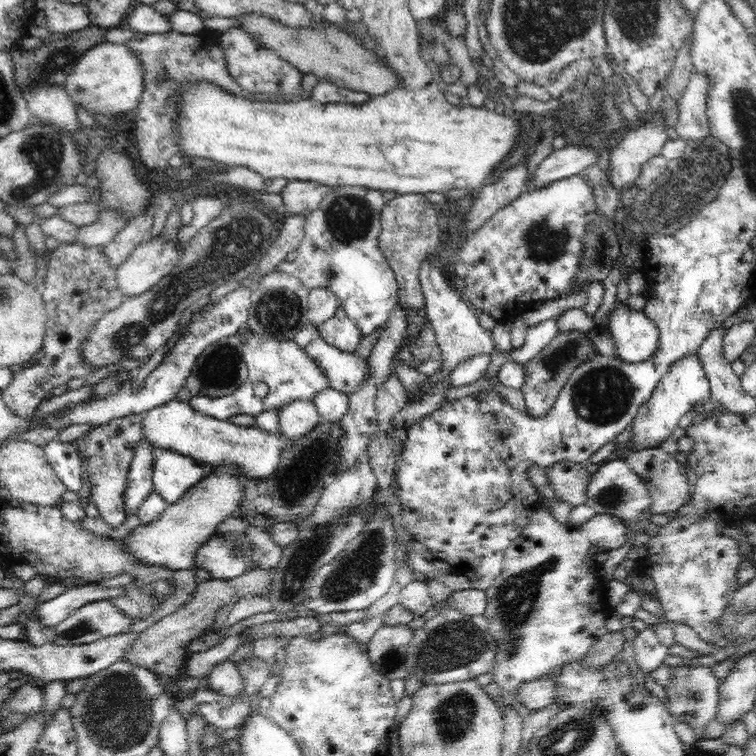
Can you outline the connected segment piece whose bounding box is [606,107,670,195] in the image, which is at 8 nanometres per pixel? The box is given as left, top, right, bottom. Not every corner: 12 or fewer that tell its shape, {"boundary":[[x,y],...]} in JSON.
{"boundary":[[666,118],[627,132],[611,150],[606,172],[619,195],[636,189],[644,162],[669,140]]}

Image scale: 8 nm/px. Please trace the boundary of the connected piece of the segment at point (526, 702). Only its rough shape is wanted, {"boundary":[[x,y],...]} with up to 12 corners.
{"boundary":[[537,679],[515,698],[531,712],[552,706],[557,683]]}

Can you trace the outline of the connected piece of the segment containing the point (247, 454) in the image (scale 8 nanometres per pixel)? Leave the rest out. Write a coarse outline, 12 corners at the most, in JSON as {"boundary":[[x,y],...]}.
{"boundary":[[178,399],[144,413],[142,438],[205,467],[274,474],[292,442]]}

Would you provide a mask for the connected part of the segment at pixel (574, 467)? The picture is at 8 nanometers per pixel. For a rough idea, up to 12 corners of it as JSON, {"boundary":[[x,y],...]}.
{"boundary":[[560,460],[544,471],[560,501],[586,504],[593,471]]}

